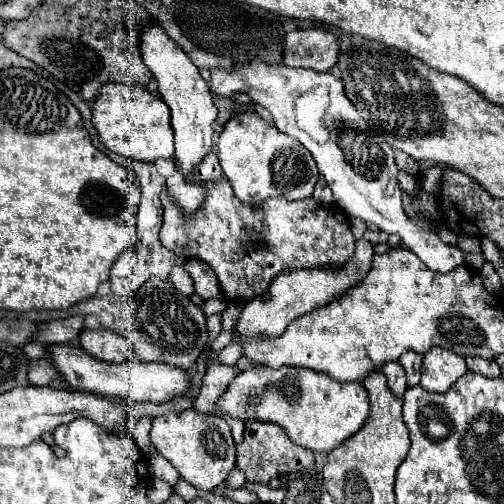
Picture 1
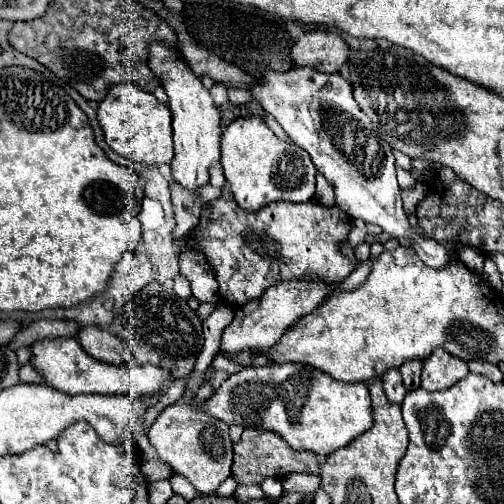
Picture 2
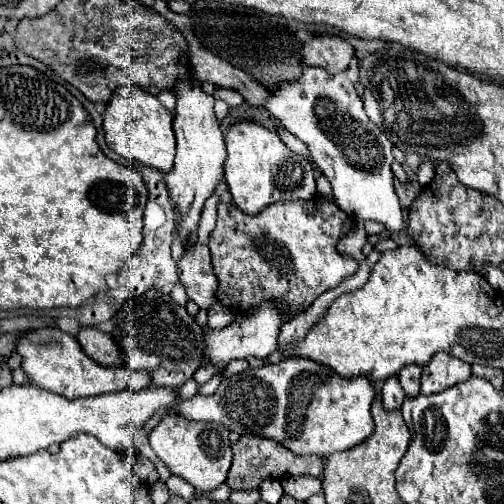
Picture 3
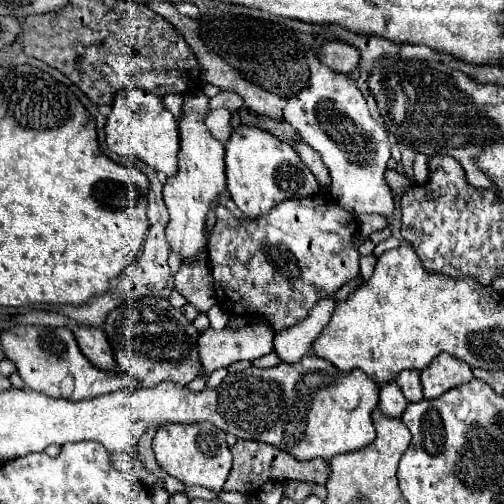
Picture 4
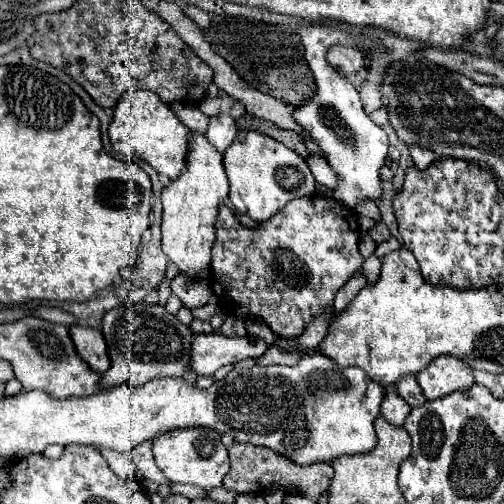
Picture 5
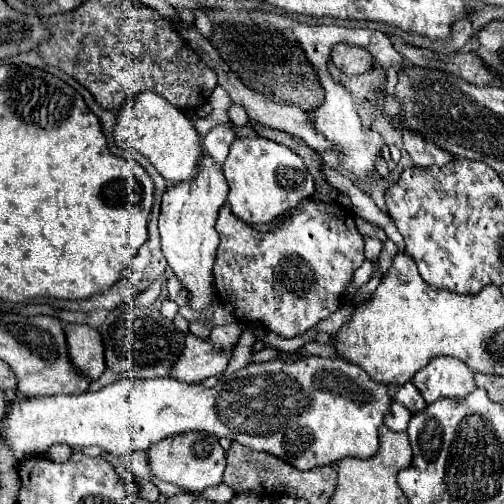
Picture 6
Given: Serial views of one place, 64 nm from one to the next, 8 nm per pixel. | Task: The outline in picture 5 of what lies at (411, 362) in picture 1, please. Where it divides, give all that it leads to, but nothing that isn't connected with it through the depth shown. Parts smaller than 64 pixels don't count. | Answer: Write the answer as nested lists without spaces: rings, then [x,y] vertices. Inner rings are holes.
[[[404,376],[404,380],[400,380],[400,384],[396,384],[396,390],[398,390],[398,396],[408,402],[410,408],[416,408],[416,406],[426,402],[426,398],[420,392],[420,386],[416,384],[414,376]]]

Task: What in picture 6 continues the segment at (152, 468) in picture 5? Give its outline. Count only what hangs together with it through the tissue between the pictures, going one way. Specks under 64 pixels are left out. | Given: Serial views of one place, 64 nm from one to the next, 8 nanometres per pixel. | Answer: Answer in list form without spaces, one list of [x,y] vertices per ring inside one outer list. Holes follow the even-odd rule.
[[[132,452],[132,456],[126,456],[126,462],[130,466],[130,472],[136,478],[152,478],[152,474],[148,472],[148,464],[146,464],[146,452]]]

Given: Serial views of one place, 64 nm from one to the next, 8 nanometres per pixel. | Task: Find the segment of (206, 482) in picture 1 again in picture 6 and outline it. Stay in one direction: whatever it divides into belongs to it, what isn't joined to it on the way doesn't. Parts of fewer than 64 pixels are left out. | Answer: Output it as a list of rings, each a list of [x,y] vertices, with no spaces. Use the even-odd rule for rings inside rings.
[[[190,432],[184,436],[172,436],[170,440],[162,440],[148,450],[148,466],[152,476],[170,482],[174,486],[184,488],[186,492],[200,494],[210,486],[218,486],[222,482],[222,474],[226,468],[226,454],[214,436],[204,432]]]

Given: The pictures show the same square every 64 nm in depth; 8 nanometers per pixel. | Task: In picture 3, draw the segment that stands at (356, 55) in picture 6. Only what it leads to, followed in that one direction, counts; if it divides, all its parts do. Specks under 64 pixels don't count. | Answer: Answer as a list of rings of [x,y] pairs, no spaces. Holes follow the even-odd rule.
[[[318,36],[302,48],[302,62],[308,66],[326,68],[332,74],[344,72],[356,56],[354,48],[338,36]]]

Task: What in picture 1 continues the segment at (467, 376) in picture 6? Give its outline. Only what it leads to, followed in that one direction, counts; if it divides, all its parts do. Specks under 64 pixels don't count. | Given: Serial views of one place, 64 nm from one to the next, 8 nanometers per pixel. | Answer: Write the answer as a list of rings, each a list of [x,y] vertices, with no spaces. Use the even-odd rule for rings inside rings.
[[[436,346],[424,354],[420,386],[428,392],[444,392],[466,372],[468,368],[464,358]]]

